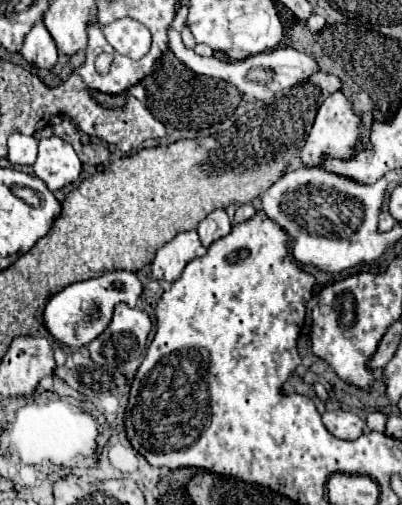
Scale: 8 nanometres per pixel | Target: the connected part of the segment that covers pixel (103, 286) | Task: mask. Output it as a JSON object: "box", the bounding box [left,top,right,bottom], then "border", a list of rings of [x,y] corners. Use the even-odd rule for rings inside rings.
{"box":[43,270,143,348],"border":[[[127,270],[107,272],[93,280],[75,282],[71,286],[67,286],[65,290],[61,290],[59,294],[55,294],[47,302],[45,314],[43,314],[45,326],[47,326],[49,334],[55,340],[63,342],[65,346],[71,346],[71,348],[85,346],[93,338],[97,338],[97,334],[101,334],[101,330],[105,330],[115,304],[125,302],[129,306],[137,306],[141,292],[143,292],[143,284],[141,284],[139,276],[135,272],[127,272]]]}

